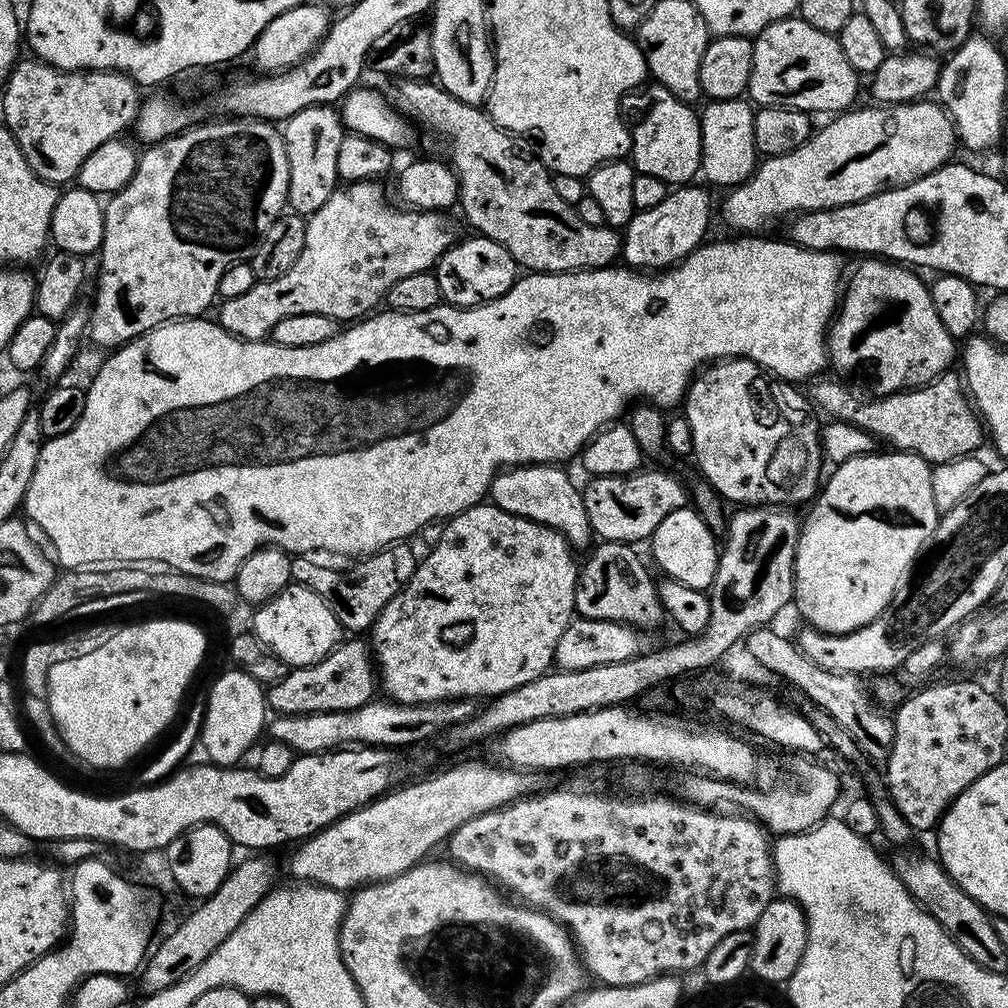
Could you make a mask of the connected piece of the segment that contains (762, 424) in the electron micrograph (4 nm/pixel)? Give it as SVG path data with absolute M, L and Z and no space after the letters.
M729 358L705 367L688 386L688 395L682 401L682 414L690 422L690 430L694 434L694 446L691 455L696 456L696 464L700 467L703 479L725 501L733 500L736 506L796 506L807 505L817 495L820 476L820 460L822 461L822 424L816 421L817 413L810 403L809 397L799 392L797 385L773 378L753 360Z

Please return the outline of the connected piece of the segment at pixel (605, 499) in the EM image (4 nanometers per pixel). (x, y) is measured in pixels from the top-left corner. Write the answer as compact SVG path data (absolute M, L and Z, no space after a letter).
M637 470L635 472L631 472L630 474L626 474L625 476L593 476L587 482L588 485L583 485L582 491L584 494L584 505L586 506L586 518L590 522L590 526L592 527L593 533L601 541L609 540L610 542L618 542L619 544L630 544L635 545L637 543L636 540L644 540L647 541L654 534L654 530L658 530L658 522L662 522L662 518L666 518L666 514L670 514L675 510L675 508L686 508L689 507L690 504L690 492L686 487L684 488L684 484L679 480L676 476L671 476L668 472L644 472L645 470Z

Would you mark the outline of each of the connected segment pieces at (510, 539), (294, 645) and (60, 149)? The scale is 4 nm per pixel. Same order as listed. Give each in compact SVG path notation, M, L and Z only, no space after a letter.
M481 502L462 510L441 528L444 529L441 530L436 545L429 550L428 557L425 560L423 557L417 563L407 586L394 598L390 598L390 602L386 602L370 629L370 651L378 673L379 691L389 701L398 704L443 704L450 700L463 699L472 702L475 701L475 696L501 696L514 690L514 686L526 686L526 682L534 682L534 678L544 675L553 667L558 638L562 638L566 626L572 623L576 612L578 560L572 557L574 549L560 532L555 532L545 524L510 514L491 502Z
M291 583L255 609L251 631L265 649L289 666L316 664L342 640L342 629L330 606L314 590Z
M35 58L21 59L8 75L4 88L3 123L12 131L34 174L53 186L75 181L82 162L102 142L117 139L131 129L140 114L141 89L122 72L64 72Z

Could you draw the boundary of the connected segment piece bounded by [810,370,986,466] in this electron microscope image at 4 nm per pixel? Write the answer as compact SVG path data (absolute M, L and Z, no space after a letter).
M946 371L928 384L894 392L883 398L871 398L865 404L856 404L855 398L838 381L820 378L811 385L810 400L821 413L825 412L825 417L851 420L882 440L884 436L888 443L885 445L901 452L915 452L929 465L935 466L975 453L976 447L986 440L985 425L970 403L961 377L954 373Z

